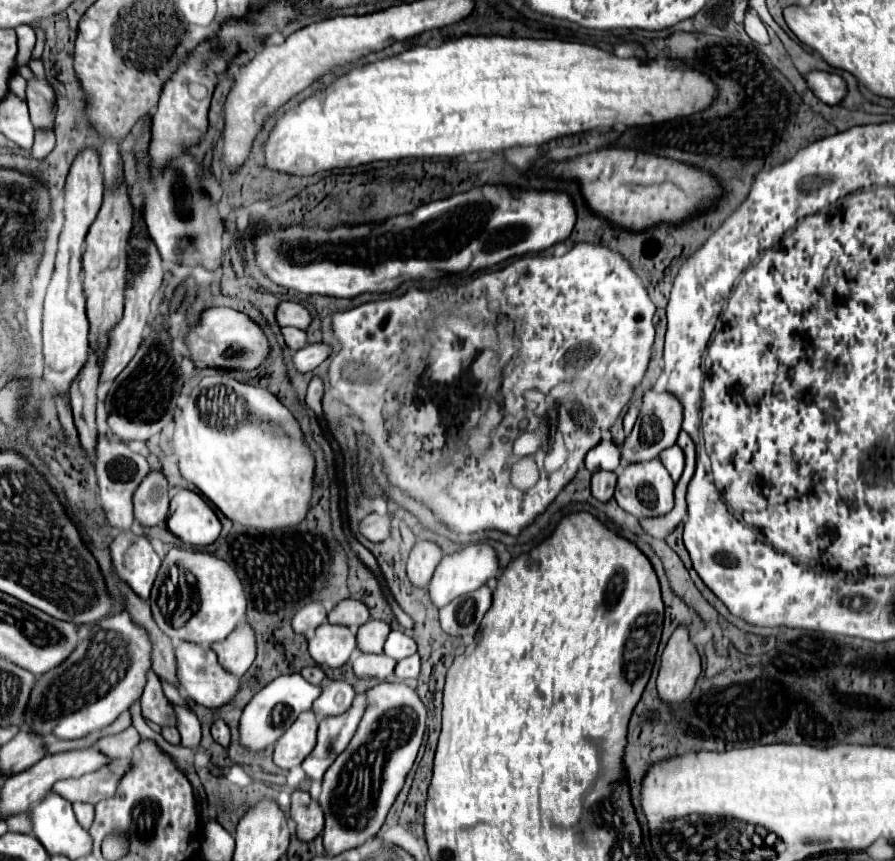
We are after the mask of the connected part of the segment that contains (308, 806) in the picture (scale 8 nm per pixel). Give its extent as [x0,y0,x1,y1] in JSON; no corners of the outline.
[289,792,323,842]

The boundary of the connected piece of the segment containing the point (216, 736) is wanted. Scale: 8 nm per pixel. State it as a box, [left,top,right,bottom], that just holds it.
[211,720,229,746]

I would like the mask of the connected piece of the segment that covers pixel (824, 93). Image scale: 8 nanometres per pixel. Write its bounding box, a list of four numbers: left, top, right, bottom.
[805,70,847,106]

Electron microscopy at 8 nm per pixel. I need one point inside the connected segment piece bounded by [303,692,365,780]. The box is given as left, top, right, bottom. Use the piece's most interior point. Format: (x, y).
(335, 733)

